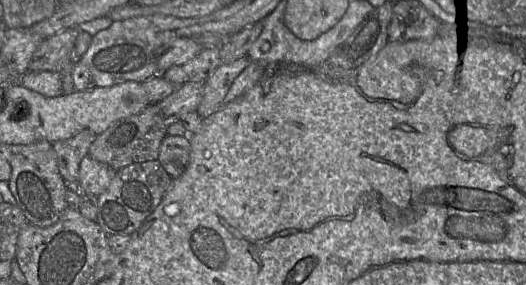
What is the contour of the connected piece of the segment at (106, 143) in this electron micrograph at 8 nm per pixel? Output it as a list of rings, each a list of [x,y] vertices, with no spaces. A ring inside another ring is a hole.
[[[186,81],[163,100],[150,104],[138,114],[117,120],[96,136],[89,147],[88,155],[116,172],[133,163],[158,159],[161,142],[168,135],[168,127],[180,121],[185,113],[196,111],[202,99],[203,88],[204,82]]]

